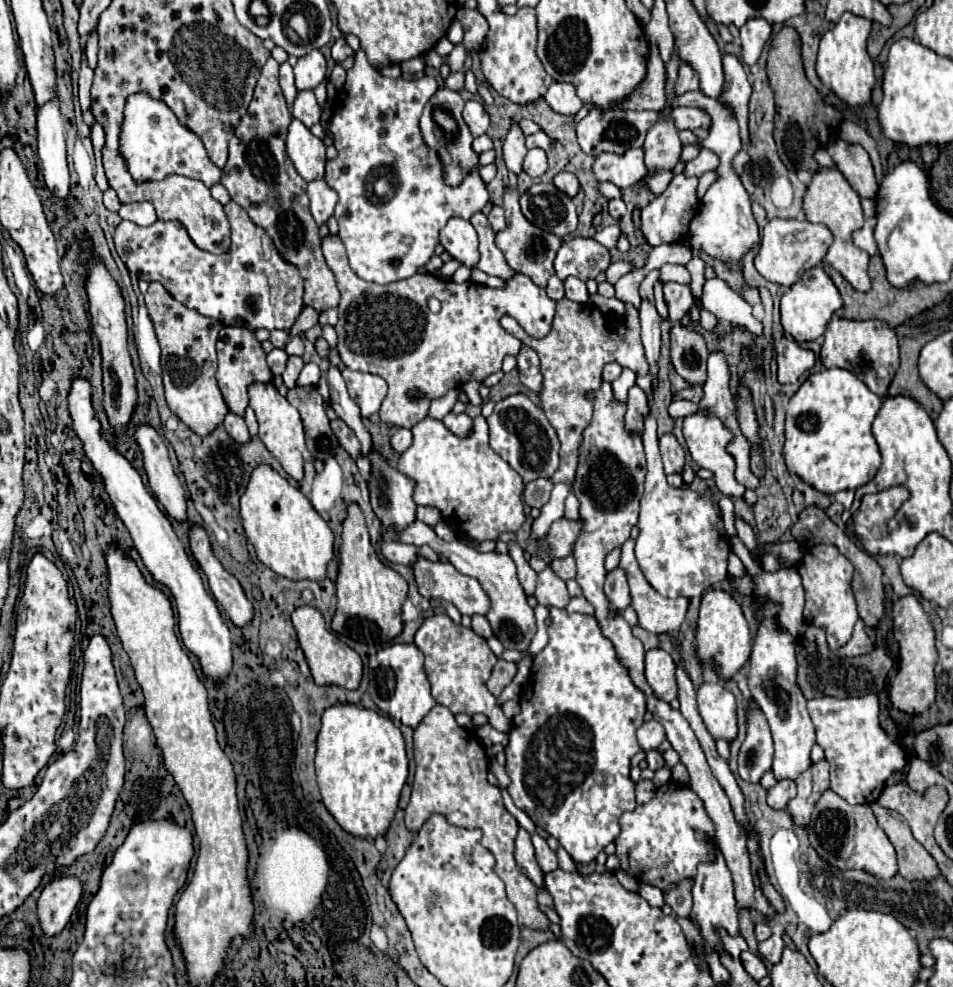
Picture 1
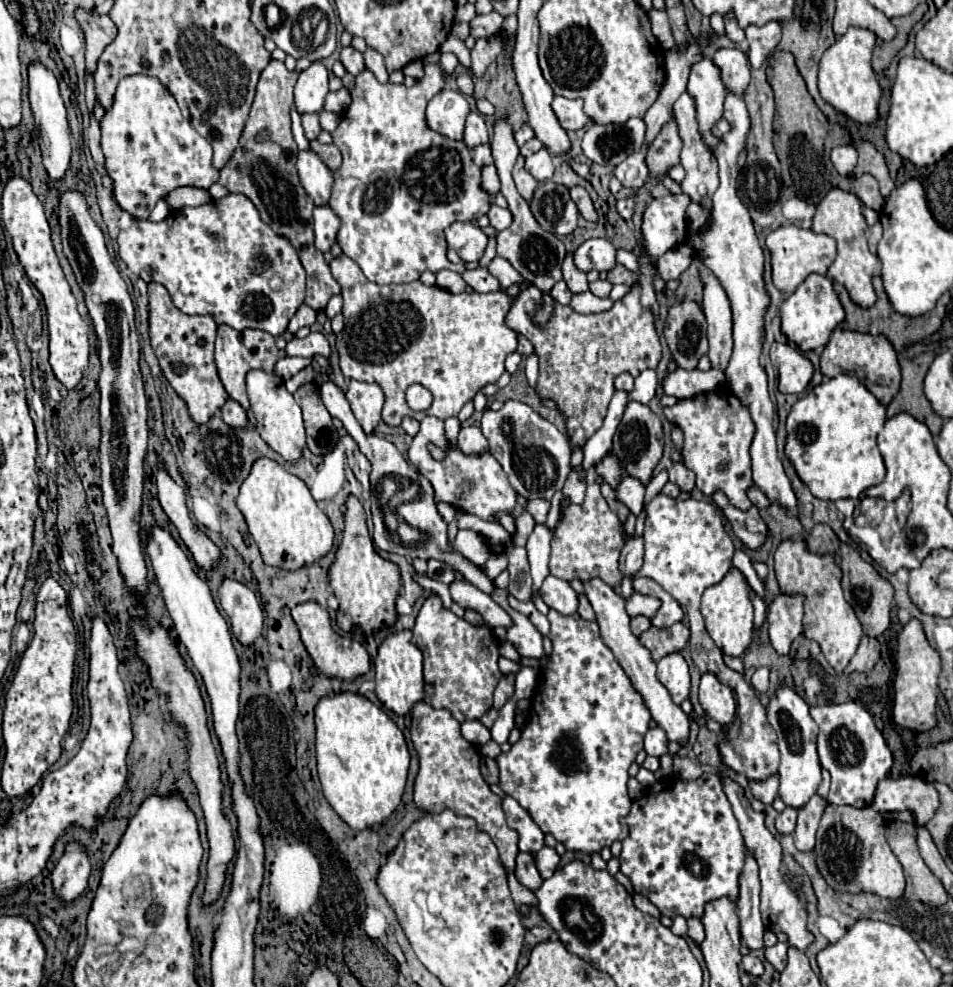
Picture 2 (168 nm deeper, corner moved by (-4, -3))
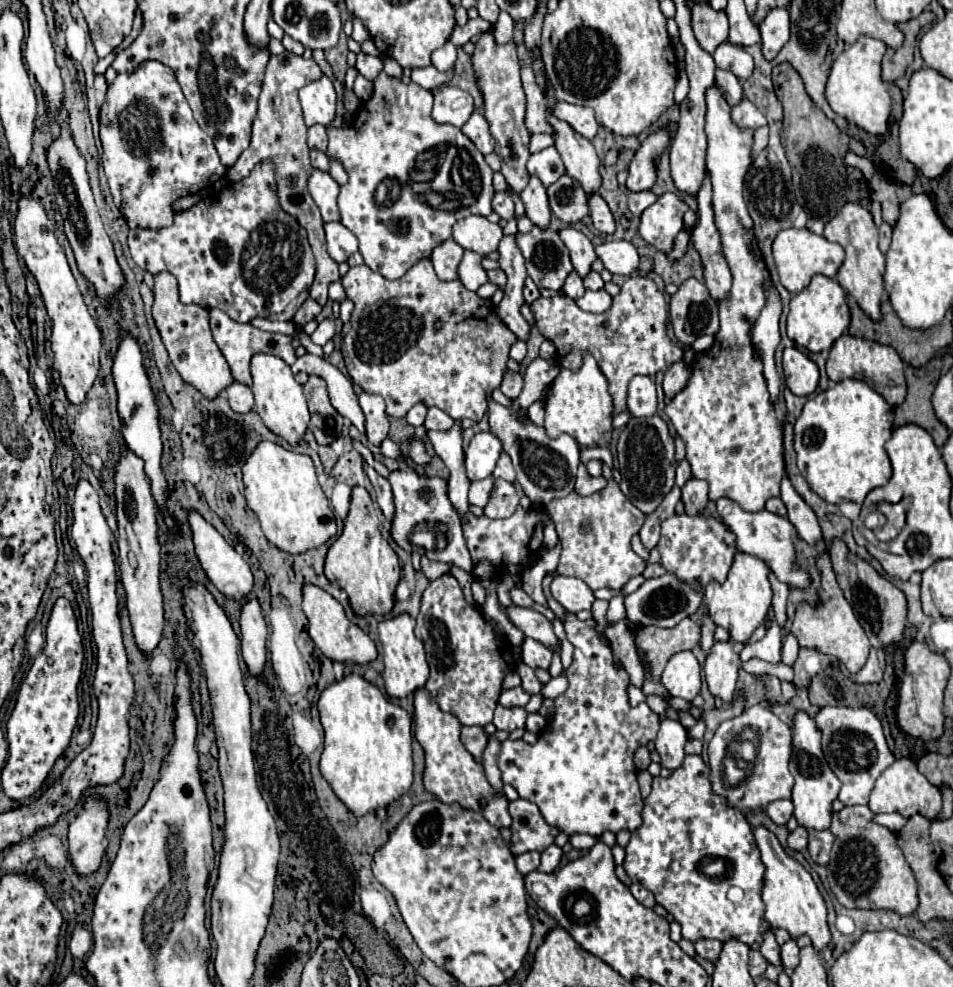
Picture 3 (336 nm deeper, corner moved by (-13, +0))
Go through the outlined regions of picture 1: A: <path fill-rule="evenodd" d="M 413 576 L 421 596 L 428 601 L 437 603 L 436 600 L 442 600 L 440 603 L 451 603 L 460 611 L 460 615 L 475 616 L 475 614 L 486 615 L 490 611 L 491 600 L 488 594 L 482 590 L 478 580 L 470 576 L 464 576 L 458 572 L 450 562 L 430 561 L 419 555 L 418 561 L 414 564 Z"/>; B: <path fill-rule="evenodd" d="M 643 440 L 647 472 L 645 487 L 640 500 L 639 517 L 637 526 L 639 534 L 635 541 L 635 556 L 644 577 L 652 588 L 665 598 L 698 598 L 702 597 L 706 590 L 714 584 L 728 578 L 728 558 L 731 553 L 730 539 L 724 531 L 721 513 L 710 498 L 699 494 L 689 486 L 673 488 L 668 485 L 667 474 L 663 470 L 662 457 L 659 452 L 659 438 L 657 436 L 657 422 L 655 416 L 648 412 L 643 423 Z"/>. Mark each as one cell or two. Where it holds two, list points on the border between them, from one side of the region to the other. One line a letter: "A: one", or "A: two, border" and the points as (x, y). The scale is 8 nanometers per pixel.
A: one
B: one

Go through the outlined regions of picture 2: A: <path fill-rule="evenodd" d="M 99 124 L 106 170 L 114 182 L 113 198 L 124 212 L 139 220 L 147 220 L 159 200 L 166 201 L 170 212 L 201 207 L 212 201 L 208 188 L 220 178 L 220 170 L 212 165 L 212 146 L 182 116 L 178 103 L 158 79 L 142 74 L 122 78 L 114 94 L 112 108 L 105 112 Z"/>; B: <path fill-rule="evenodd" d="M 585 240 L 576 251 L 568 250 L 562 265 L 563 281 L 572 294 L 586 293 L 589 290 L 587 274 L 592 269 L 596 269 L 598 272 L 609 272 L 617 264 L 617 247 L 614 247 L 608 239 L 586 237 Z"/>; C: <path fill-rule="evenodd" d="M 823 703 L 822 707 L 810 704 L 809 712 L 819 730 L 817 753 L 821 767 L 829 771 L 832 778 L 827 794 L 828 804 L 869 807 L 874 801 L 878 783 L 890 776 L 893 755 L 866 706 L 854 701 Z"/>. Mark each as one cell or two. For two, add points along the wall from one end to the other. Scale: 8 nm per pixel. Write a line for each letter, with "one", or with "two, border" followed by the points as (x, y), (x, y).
A: two, border (207, 190), (200, 186), (181, 185), (170, 190), (163, 199)
B: two, border (571, 251), (573, 264), (586, 274)
C: one

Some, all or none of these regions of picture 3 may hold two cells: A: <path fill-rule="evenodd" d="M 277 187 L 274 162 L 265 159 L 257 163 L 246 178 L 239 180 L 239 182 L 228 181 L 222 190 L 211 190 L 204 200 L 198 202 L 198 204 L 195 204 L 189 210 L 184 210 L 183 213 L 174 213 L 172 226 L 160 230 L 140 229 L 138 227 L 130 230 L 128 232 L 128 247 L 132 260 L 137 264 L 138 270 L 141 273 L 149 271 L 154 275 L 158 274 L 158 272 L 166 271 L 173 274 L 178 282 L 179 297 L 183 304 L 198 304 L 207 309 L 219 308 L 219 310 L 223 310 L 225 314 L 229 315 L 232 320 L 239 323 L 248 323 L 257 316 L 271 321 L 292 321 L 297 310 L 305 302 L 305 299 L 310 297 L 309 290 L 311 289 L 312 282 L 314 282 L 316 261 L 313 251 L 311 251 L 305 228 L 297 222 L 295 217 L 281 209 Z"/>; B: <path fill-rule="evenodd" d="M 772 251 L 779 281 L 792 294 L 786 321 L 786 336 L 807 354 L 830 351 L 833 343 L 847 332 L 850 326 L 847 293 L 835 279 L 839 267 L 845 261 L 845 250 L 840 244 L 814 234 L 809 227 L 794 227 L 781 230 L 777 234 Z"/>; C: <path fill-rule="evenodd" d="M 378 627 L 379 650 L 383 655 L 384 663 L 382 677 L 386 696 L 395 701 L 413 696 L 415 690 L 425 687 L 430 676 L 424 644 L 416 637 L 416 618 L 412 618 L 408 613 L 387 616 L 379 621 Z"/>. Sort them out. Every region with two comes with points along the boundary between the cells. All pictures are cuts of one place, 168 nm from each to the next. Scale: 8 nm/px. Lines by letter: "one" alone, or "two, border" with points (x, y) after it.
A: one
B: two, border (834, 278), (816, 273), (805, 287), (792, 295)
C: one

